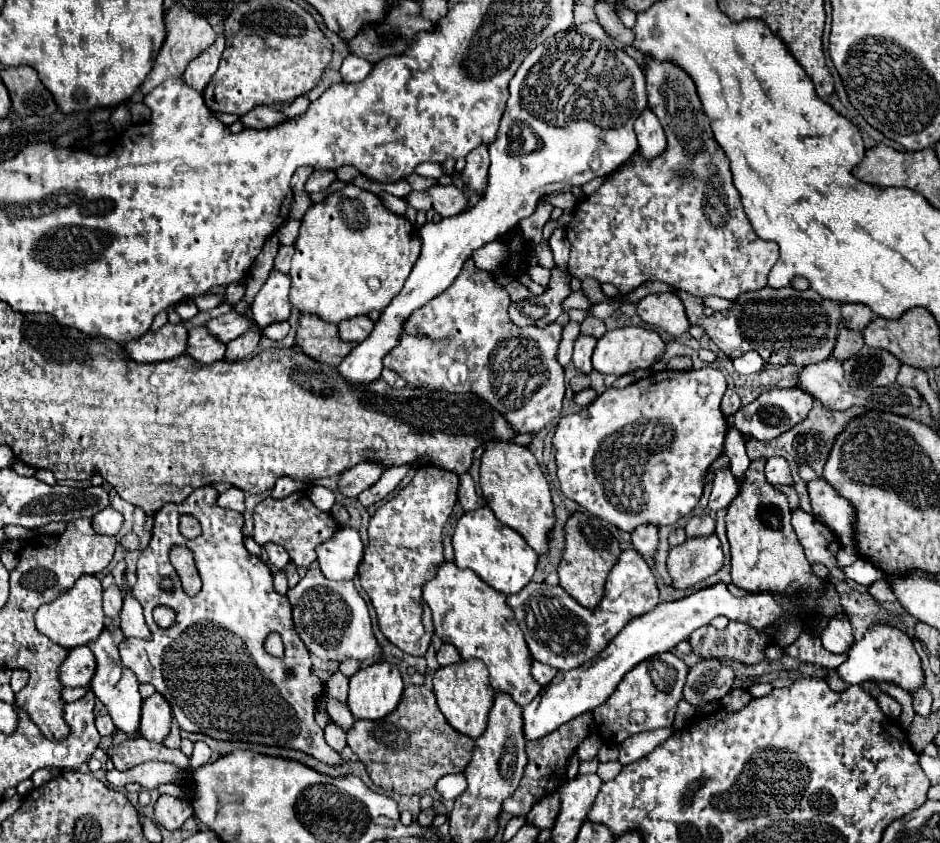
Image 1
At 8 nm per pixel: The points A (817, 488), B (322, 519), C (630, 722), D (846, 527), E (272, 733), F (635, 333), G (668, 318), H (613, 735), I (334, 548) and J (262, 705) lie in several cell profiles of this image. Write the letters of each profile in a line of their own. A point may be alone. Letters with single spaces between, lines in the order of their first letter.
A D
B
C H
E J
F
G
I

